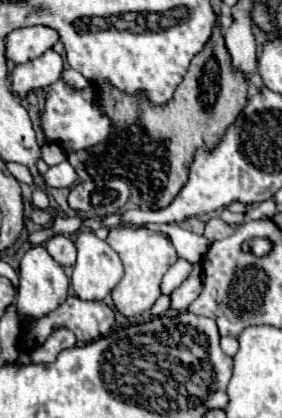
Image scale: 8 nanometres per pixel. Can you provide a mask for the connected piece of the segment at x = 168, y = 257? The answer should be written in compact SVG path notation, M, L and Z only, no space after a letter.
M114 227L114 229L110 229L106 243L118 253L118 257L124 263L124 277L112 289L114 307L126 317L134 317L134 315L142 315L142 313L150 311L154 301L160 297L162 275L178 259L170 237L164 233L148 231L144 227Z

